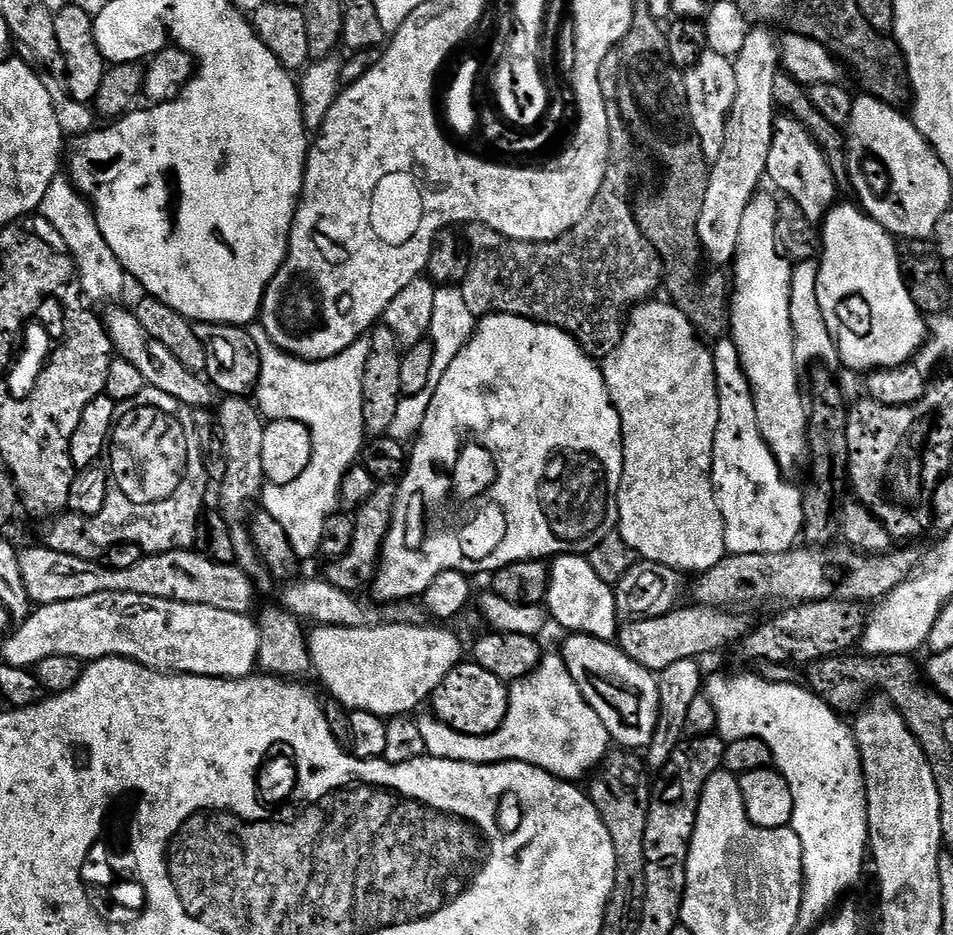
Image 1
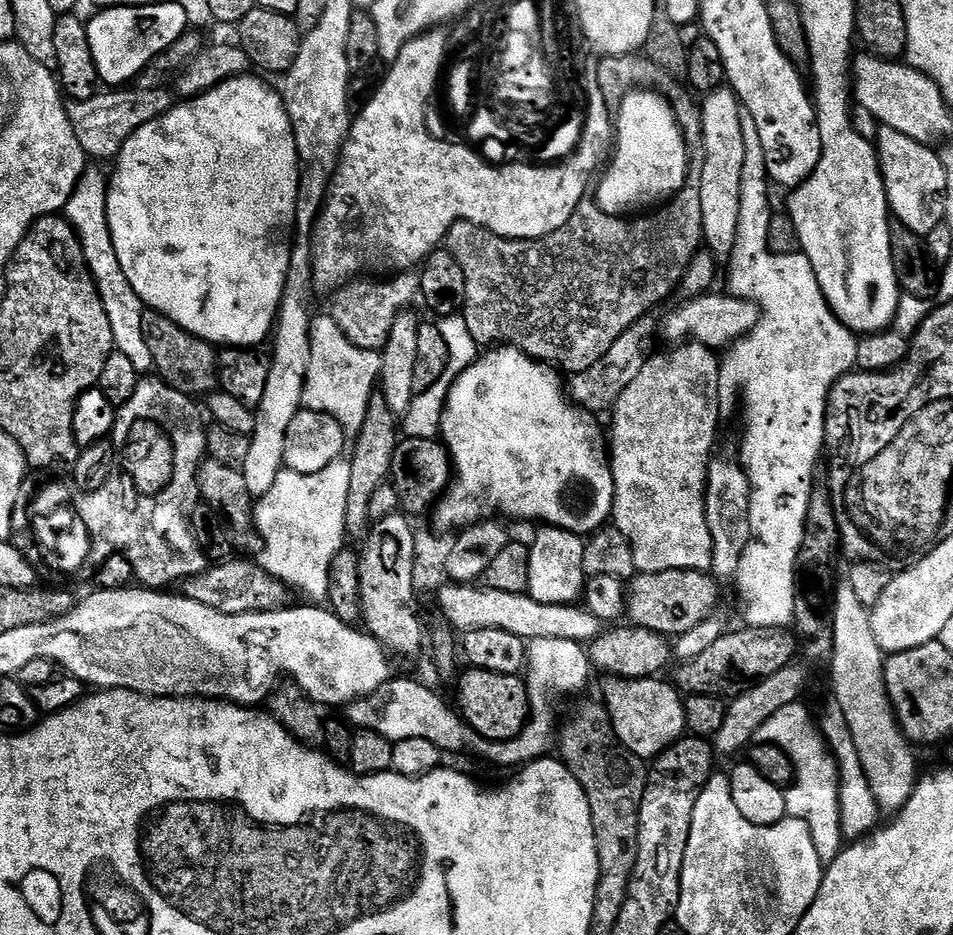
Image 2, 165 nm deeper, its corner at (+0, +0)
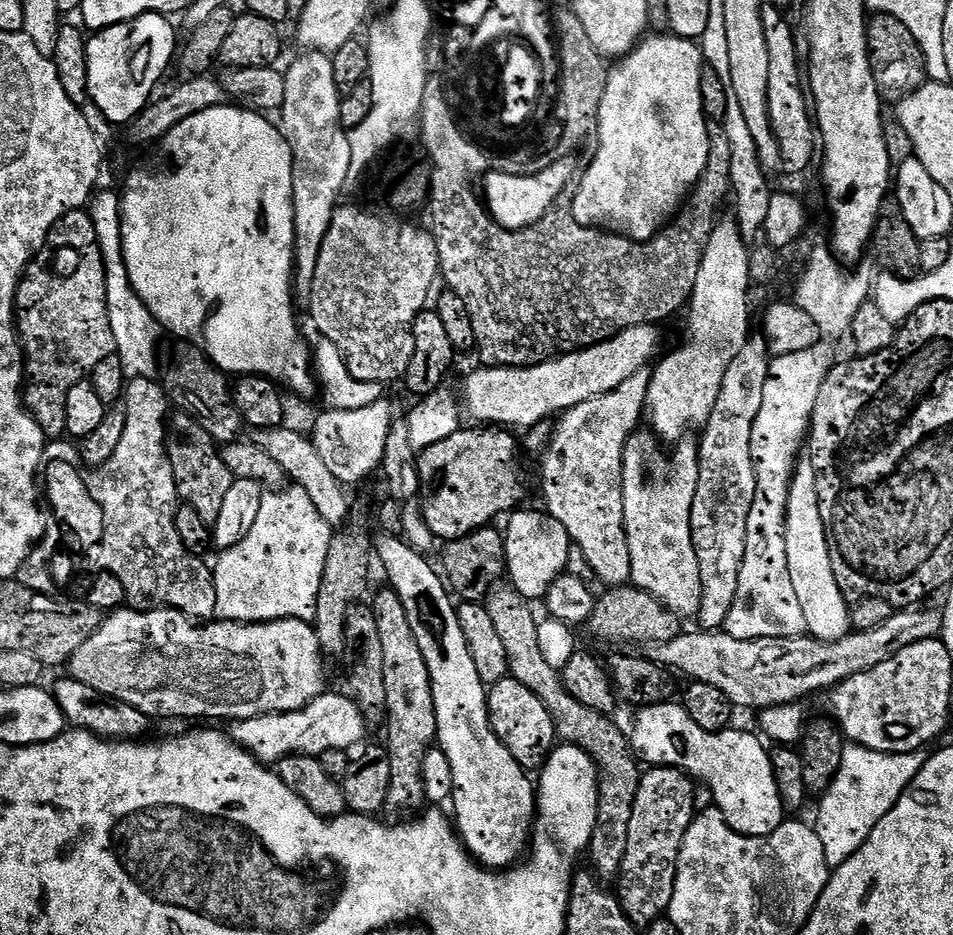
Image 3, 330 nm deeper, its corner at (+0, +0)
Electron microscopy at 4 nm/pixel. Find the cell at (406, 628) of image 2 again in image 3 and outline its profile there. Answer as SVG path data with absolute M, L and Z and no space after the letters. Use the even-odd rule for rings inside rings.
M384 586L377 594L376 601L371 602L370 609L377 618L379 641L382 642L382 671L386 684L386 747L390 758L390 774L387 776L390 794L386 808L389 813L416 814L426 804L422 786L422 758L426 758L428 751L437 743L430 670L426 670L426 658L422 658L422 650L418 650L418 638L414 638L414 630L410 630L406 610L402 610L398 594L391 587Z

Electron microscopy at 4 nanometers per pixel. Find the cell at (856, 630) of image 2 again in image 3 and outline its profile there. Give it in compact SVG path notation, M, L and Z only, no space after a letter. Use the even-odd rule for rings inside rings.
M811 457L797 459L790 488L787 495L787 516L784 527L786 538L786 566L790 570L790 583L794 585L794 595L798 597L798 606L802 606L807 635L823 641L836 641L850 632L850 600L840 591L834 566L830 566L830 546L826 538L826 526L821 520L821 508L818 502L817 476L814 474Z

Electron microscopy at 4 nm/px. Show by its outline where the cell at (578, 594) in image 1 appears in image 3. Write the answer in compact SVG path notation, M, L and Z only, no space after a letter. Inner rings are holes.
M519 509L509 515L508 532L503 533L504 537L504 563L506 565L506 576L512 587L518 590L518 594L529 602L543 601L550 590L551 583L563 575L567 564L567 552L572 546L566 532L566 526L558 522L556 518L548 514L547 511Z

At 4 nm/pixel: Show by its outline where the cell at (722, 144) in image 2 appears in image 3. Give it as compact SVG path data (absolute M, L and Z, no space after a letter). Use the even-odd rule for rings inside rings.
M717 219L713 233L710 234L709 244L704 247L697 281L694 282L692 299L686 308L688 337L685 338L681 348L674 349L664 361L661 359L652 372L652 381L648 387L646 420L652 423L651 431L661 441L676 442L685 434L691 433L688 432L691 428L703 429L704 423L708 421L714 410L714 402L718 398L718 390L722 384L722 377L726 374L726 366L730 366L730 362L738 358L738 350L746 346L750 335L750 329L748 329L748 288L750 289L748 253L750 248L749 245L744 245L744 240L746 240L745 233L740 231L740 226L735 219Z

